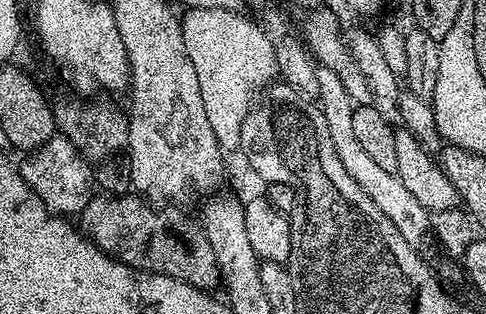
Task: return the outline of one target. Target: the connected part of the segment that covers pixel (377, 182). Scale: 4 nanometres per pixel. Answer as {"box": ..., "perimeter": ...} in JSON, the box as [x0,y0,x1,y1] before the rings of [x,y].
{"box":[316,64,431,248],"perimeter":[[[319,64],[316,69],[318,75],[318,93],[317,100],[326,118],[326,125],[330,130],[331,142],[334,143],[335,153],[338,159],[342,162],[342,167],[345,167],[346,173],[366,195],[369,195],[371,201],[379,208],[380,211],[397,228],[399,235],[406,243],[410,243],[413,248],[419,248],[424,237],[427,238],[431,228],[431,216],[422,203],[398,179],[395,173],[390,173],[383,170],[378,163],[371,159],[370,155],[358,144],[358,139],[355,138],[353,129],[353,111],[355,109],[354,102],[349,98],[346,89],[342,84],[342,79],[334,74],[334,71],[329,69],[328,65]]]}

